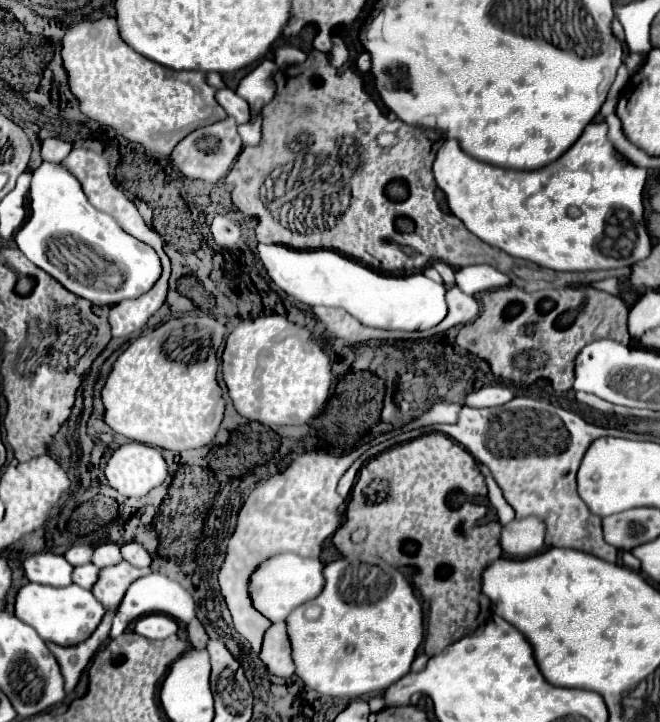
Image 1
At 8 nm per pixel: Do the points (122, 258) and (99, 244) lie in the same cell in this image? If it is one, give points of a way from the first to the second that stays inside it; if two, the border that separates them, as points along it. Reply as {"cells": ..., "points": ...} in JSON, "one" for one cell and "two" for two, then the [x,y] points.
{"cells":"one","points":[[111,250]]}

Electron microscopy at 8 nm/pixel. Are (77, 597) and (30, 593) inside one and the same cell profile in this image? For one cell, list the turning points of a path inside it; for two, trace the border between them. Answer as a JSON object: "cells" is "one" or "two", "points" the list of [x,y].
{"cells":"one","points":[[38,601]]}

